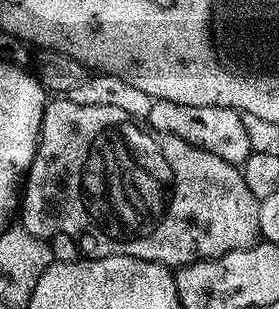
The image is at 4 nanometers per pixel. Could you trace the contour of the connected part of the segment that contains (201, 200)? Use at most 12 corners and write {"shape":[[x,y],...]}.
{"shape":[[55,97],[21,225],[178,269],[260,242],[242,170]]}

